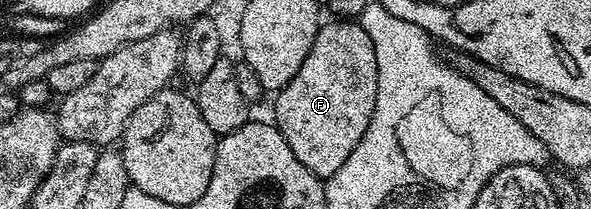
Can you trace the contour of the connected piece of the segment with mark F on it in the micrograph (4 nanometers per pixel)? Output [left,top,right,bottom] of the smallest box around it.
[274,21,378,181]

